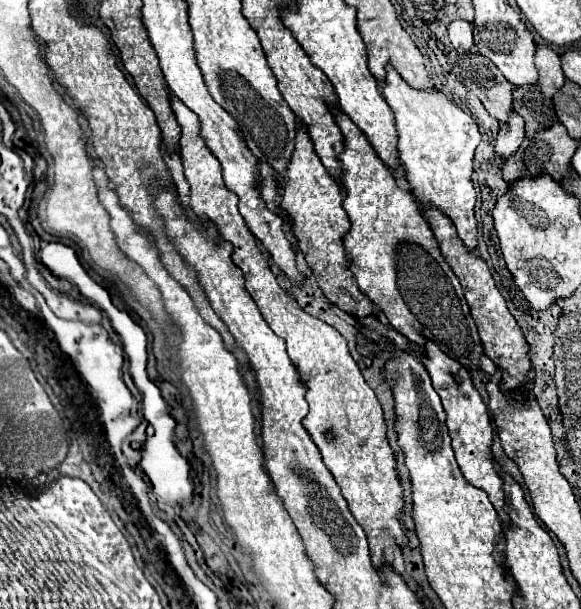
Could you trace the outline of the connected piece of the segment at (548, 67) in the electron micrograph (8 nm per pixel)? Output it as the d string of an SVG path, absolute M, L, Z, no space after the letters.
M546 44L536 48L536 68L540 72L538 86L544 96L554 96L556 90L564 84L564 72L560 66L560 56Z

